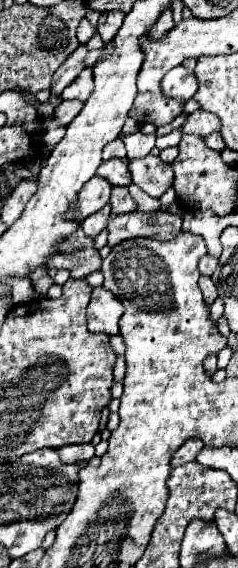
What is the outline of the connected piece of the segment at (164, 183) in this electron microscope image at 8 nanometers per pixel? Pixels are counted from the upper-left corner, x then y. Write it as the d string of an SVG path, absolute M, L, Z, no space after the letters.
M148 155L144 159L130 159L128 171L132 175L132 181L150 197L160 197L168 187L172 187L174 181L170 163L164 163L154 155Z

